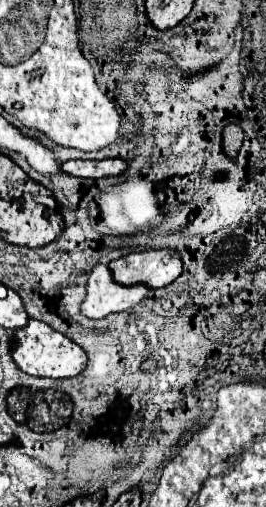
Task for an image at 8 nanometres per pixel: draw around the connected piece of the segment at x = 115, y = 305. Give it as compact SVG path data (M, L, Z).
M98 263L88 279L88 295L82 303L82 313L90 319L102 319L108 313L128 311L138 305L148 291L150 287L142 283L136 283L136 287L120 287L120 283L112 279L110 267Z

